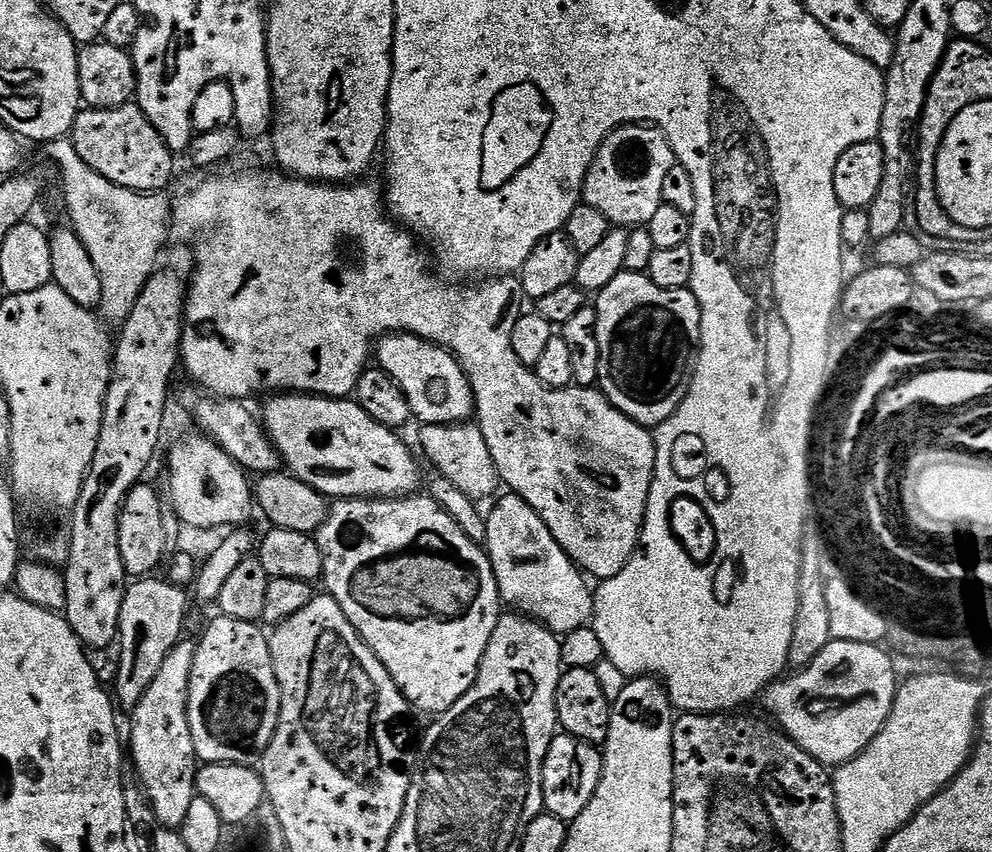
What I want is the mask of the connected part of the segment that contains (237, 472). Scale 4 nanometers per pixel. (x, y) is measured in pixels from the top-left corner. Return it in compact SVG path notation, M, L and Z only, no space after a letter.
M196 434L197 436L188 436L185 440L180 440L172 449L168 452L168 496L166 492L166 500L169 505L177 512L177 518L181 525L186 526L189 524L192 528L222 528L221 530L227 529L229 526L240 526L243 525L244 519L248 516L248 500L250 504L250 480L246 475L244 469L237 466L234 462L234 458L230 458L230 454L226 454L222 449L213 442L213 440L208 439L207 436L203 434Z

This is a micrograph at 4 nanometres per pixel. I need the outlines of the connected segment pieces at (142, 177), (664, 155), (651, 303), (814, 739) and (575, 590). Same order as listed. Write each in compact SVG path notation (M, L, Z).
M135 102L123 104L121 108L85 107L76 115L70 139L79 157L82 158L82 162L86 162L86 166L90 166L90 170L98 170L98 174L102 174L102 178L110 178L110 182L114 182L118 186L126 186L135 192L160 194L165 191L164 187L172 180L174 154L166 146L162 134L158 134L158 130L154 130L154 126L146 118L144 111Z
M631 124L616 128L604 139L591 162L590 170L584 179L581 199L583 203L605 214L615 227L633 228L646 226L650 218L654 218L658 206L663 204L662 187L667 177L667 171L676 162L672 147L665 134L655 126L646 124Z
M625 270L595 300L598 387L622 414L654 430L676 413L692 383L702 326L698 298L691 287L662 290L647 274Z
M832 639L826 650L814 658L814 662L793 671L789 680L781 679L767 689L766 697L768 696L768 704L776 715L775 723L784 735L789 736L820 764L839 766L865 755L875 745L877 736L885 731L892 714L892 703L896 701L898 679L896 680L896 668L892 665L891 658L882 649L880 644Z
M515 494L501 495L495 501L492 513L487 513L488 538L486 541L486 551L489 560L492 561L492 569L498 582L501 601L508 604L509 609L523 614L538 624L549 628L551 632L563 634L575 628L585 627L592 618L592 602L594 599L593 589L588 589L589 581L583 575L577 574L578 569L573 564L572 559L565 554L562 546L550 534L550 530L542 522L542 518L536 513L521 496Z

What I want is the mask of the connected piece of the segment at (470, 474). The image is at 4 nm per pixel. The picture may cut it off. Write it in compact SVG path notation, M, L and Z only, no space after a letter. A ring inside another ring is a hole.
M475 422L459 424L426 424L419 429L420 448L424 456L433 464L439 475L450 478L458 490L477 502L483 502L487 496L495 497L498 477L494 458L490 458L490 446L486 446L486 438L482 438L482 430Z

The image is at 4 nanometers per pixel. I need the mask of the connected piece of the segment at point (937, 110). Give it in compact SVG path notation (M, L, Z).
M934 73L932 81L928 84L926 102L922 106L920 126L916 137L916 151L914 153L914 216L916 212L917 224L915 227L924 236L950 239L954 243L970 242L974 239L974 232L973 229L966 226L958 226L950 218L950 214L946 214L946 210L938 198L936 159L938 158L938 150L942 146L942 138L946 134L946 130L950 130L950 122L954 122L954 118L958 114L962 114L962 110L960 104L940 104L940 76Z

